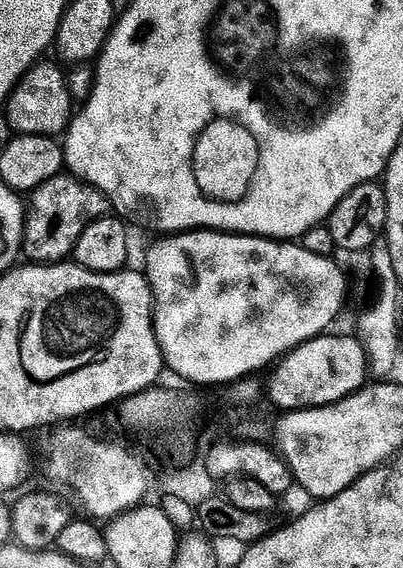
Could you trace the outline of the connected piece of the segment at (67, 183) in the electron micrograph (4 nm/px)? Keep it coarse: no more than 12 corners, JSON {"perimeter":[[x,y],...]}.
{"perimeter":[[66,172],[29,198],[20,250],[69,259],[109,200]]}

